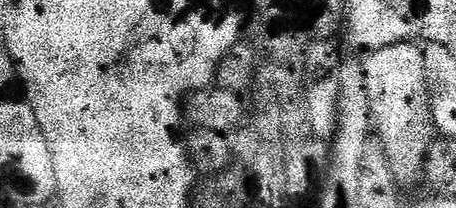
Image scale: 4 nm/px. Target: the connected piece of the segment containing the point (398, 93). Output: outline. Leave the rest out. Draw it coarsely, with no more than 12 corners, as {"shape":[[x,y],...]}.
{"shape":[[423,50],[363,62],[393,176],[424,177],[437,138]]}

